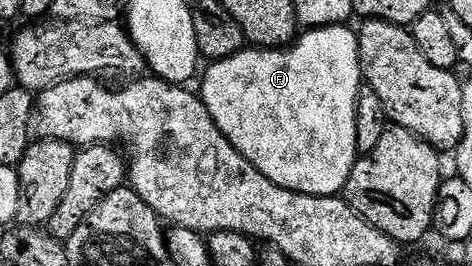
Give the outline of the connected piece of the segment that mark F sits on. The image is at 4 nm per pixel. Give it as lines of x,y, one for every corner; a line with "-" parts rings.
335,25
321,26
315,29
308,29
300,33
295,41
286,48
244,48
238,54
228,58
220,58
212,61
203,78
203,90
201,97
209,116
217,124
219,131
231,141
233,148
245,156
260,170
273,184
277,184
286,190
292,190
294,194
312,194
318,198
329,198
338,195
344,189
355,166
355,160
359,154
357,144
357,124
355,123
355,101
359,95
359,88
363,76
363,69
359,66
359,35
351,26

